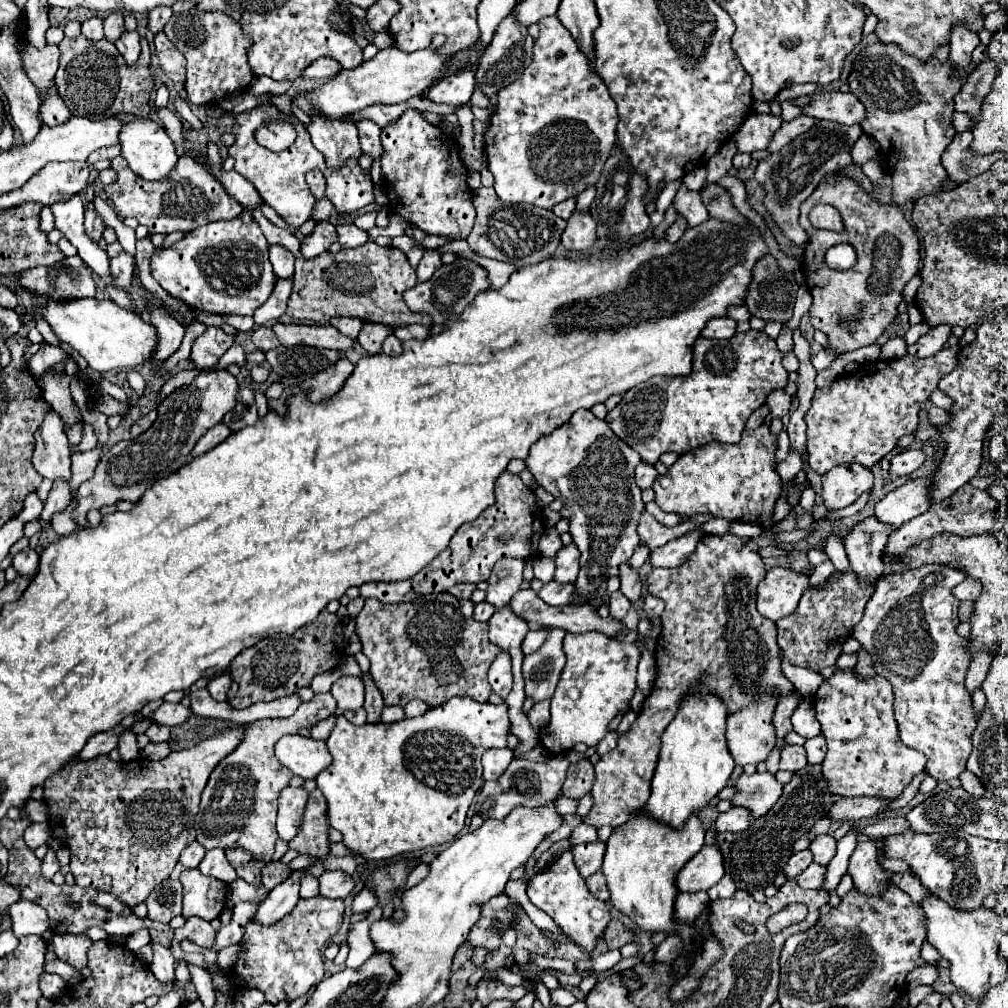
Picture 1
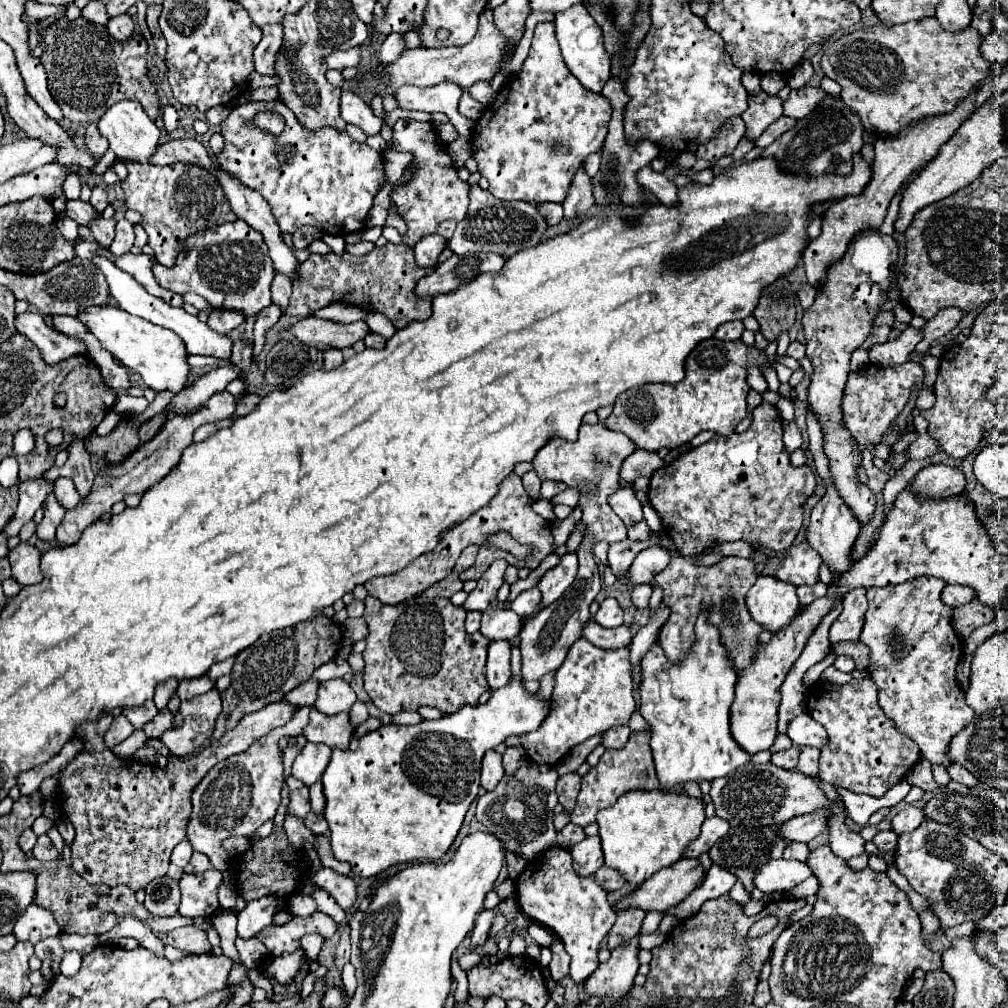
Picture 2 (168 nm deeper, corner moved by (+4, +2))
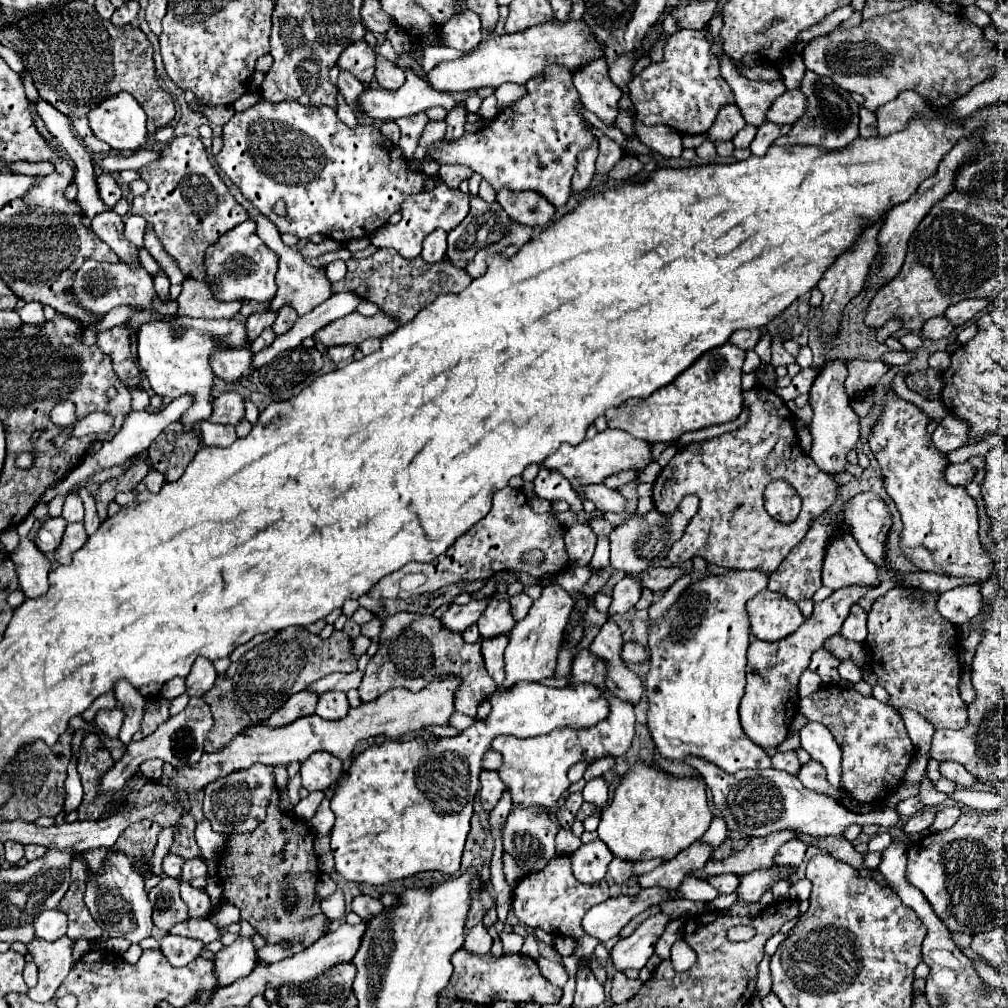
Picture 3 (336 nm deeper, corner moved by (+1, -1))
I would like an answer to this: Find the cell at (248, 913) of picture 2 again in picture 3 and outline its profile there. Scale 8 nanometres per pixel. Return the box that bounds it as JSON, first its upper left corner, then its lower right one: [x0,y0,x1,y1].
[217,936,257,986]

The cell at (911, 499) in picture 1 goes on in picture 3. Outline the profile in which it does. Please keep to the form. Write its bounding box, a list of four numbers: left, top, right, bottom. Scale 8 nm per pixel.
[943,462,975,488]

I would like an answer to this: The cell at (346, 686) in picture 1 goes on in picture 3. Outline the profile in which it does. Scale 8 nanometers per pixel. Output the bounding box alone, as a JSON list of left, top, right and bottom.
[317,692,349,720]

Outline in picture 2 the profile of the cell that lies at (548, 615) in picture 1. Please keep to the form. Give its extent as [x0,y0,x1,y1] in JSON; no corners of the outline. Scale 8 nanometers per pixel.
[584,621,632,649]

